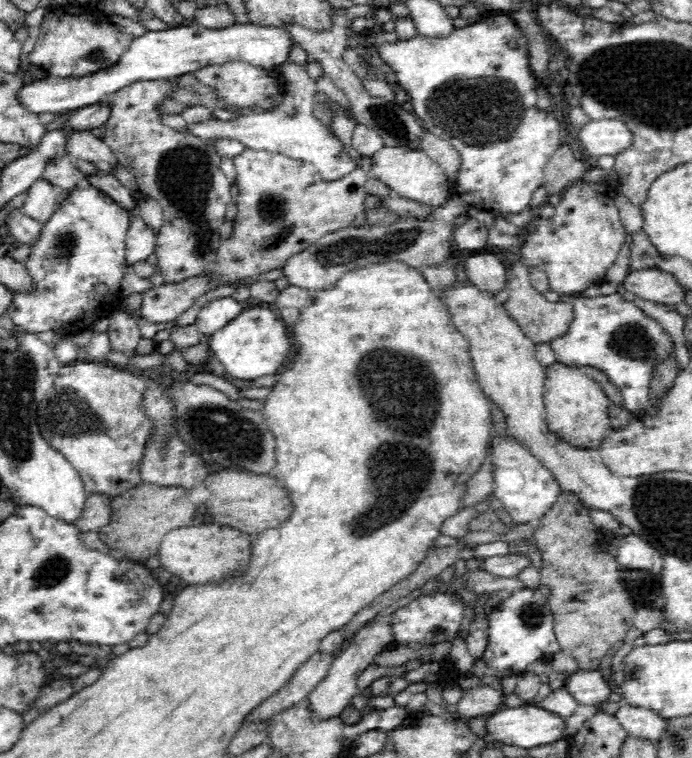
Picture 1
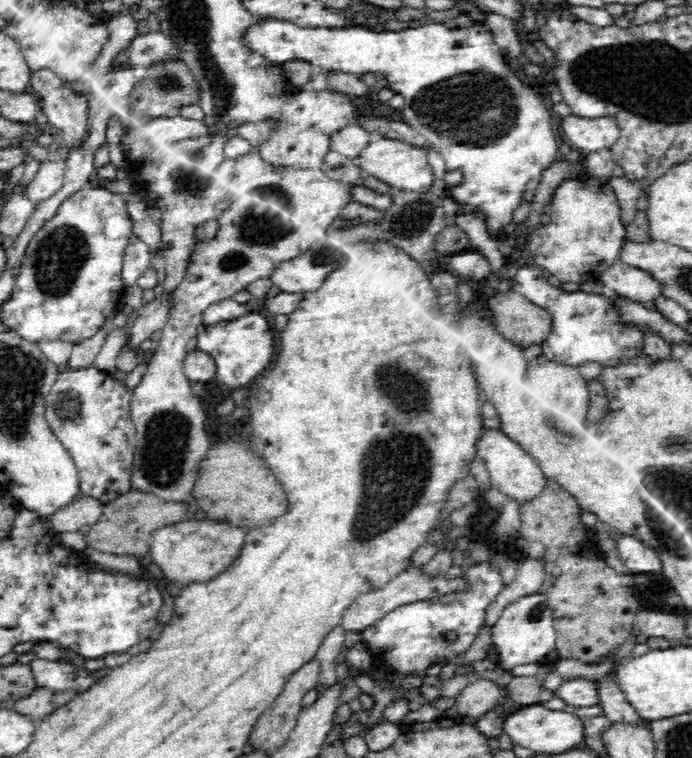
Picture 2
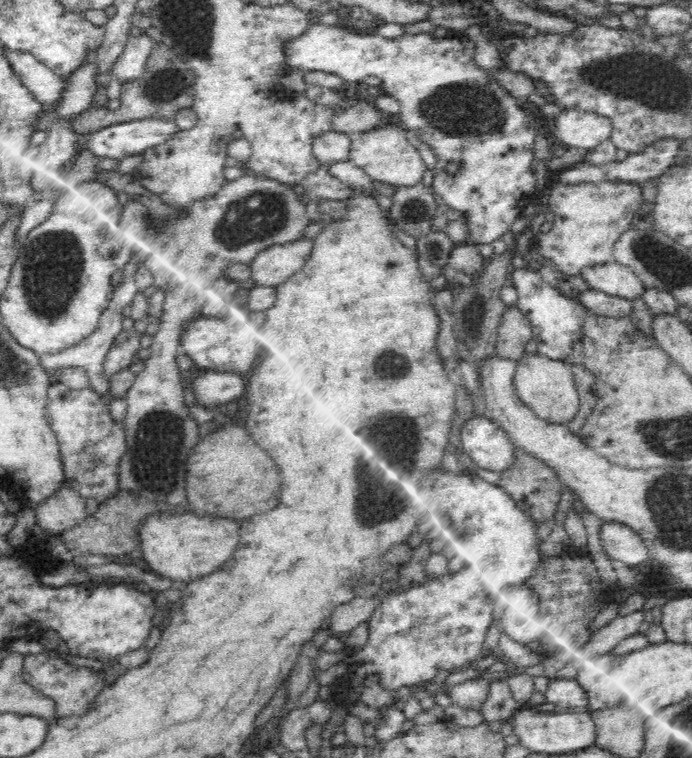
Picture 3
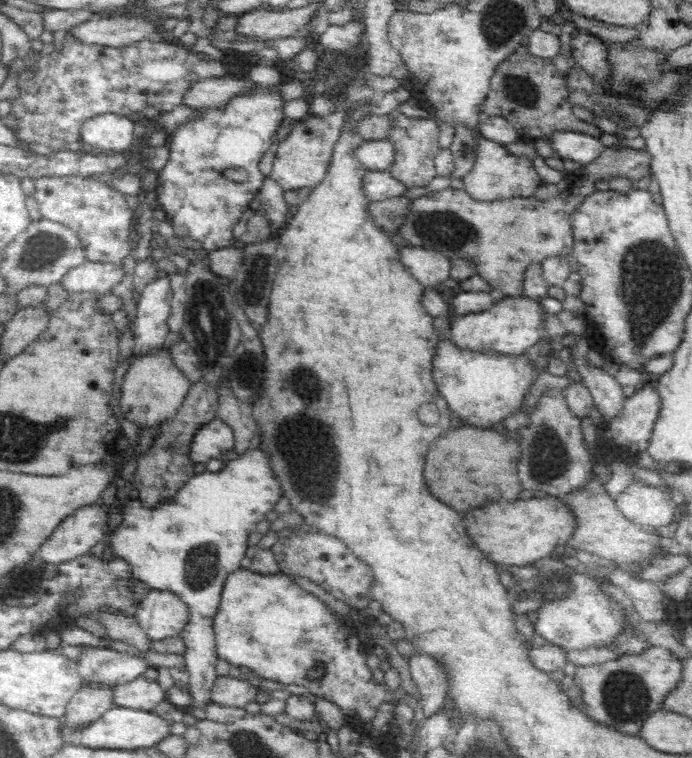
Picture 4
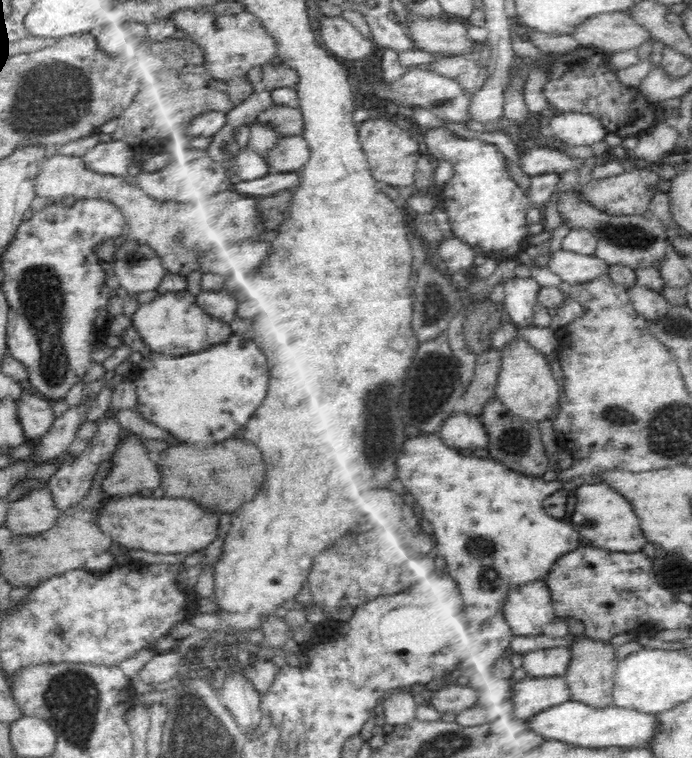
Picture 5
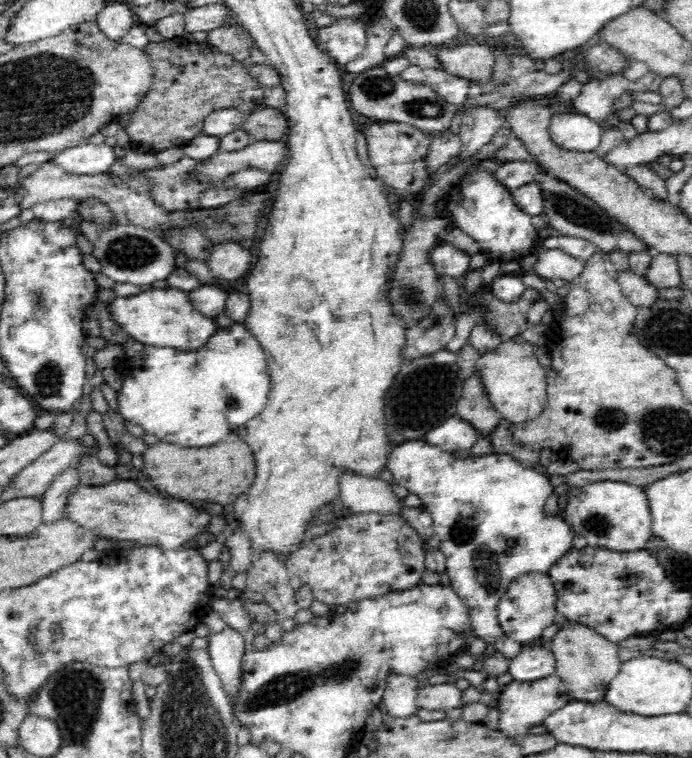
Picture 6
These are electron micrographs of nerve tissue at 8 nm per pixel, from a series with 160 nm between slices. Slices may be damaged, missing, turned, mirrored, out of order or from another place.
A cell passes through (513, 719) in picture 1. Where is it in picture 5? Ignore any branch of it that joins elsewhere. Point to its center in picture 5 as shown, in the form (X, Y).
(603, 727)

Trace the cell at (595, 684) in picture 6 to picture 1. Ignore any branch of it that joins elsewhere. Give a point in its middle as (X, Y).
(639, 757)

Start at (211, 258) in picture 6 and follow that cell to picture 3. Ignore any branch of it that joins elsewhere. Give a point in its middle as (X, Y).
(272, 265)

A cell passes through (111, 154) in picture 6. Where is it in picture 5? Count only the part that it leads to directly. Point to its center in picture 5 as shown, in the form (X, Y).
(112, 158)

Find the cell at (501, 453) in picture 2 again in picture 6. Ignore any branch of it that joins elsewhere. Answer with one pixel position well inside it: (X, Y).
(453, 434)

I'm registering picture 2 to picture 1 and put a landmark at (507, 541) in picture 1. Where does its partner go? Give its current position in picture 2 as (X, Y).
(511, 545)

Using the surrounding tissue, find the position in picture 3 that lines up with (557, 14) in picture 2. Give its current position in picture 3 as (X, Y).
(556, 14)

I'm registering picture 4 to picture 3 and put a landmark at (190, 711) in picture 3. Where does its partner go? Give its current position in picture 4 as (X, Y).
(506, 707)

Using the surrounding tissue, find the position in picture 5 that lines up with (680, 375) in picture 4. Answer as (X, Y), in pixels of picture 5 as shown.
(13, 379)

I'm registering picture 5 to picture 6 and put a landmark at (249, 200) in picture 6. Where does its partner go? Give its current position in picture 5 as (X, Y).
(247, 196)

